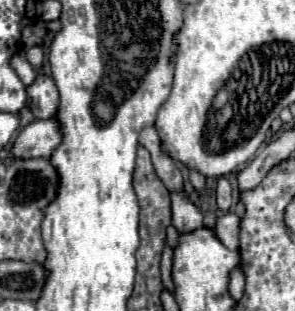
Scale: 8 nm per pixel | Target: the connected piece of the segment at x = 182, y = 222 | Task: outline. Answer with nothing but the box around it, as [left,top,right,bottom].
[171,190,203,232]

